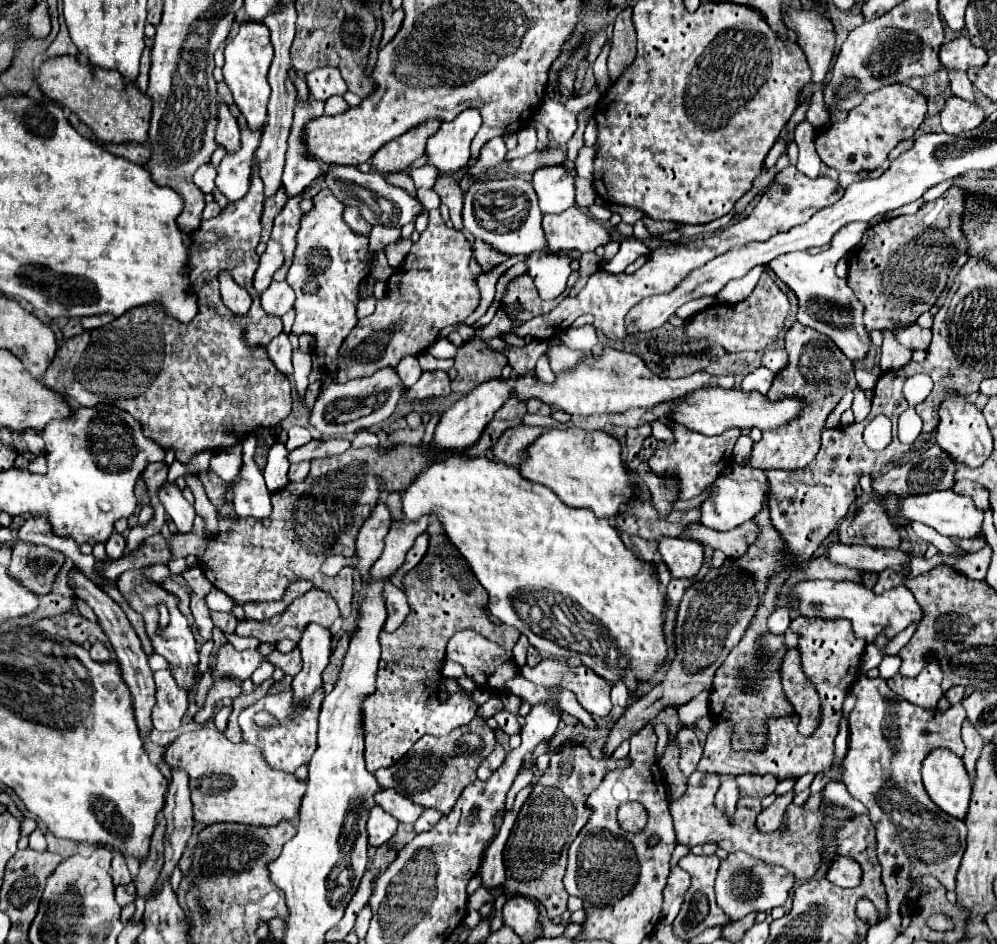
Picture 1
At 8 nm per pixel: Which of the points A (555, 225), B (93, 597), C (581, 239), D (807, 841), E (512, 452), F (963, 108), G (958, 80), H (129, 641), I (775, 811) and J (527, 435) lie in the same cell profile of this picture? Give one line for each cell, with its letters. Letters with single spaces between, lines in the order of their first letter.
A C
B H
D
E J
F
G
I

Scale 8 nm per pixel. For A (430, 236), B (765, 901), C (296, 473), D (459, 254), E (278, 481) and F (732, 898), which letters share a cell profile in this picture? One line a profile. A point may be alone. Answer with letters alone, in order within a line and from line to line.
A D
B F
C
E

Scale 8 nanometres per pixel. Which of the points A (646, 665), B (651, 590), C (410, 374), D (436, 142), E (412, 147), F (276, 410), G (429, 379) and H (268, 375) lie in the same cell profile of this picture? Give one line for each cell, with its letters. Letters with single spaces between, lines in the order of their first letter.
A B
C
D
E
F H
G

